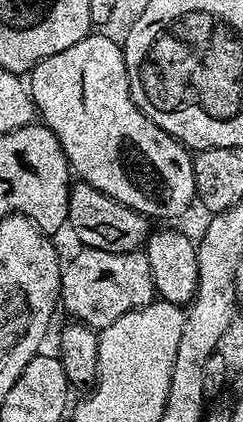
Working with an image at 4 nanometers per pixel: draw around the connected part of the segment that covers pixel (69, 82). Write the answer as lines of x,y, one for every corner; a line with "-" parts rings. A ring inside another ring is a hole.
105,33
84,35
79,41
75,41
75,45
71,45
71,49
63,49
63,53
55,53
33,66
32,72
27,79
27,86
30,95
33,96
34,108
39,112
40,122
44,123
45,126
55,133
55,137
67,157
72,174
80,182
99,189
99,193
107,193
107,197
111,197
115,201
127,205
131,210
137,211
140,215
146,216
150,220
165,219
161,221
177,221
173,219
179,218
189,206
194,206
197,199
195,169
193,168
194,156
191,154
190,148
180,143
175,137
168,135
163,129
159,129
159,125
155,125
155,121
148,119
139,109
139,105
135,105
135,101
131,97
131,89
129,88
127,65
125,64
125,53
122,44
118,40
116,43
109,35
101,34

